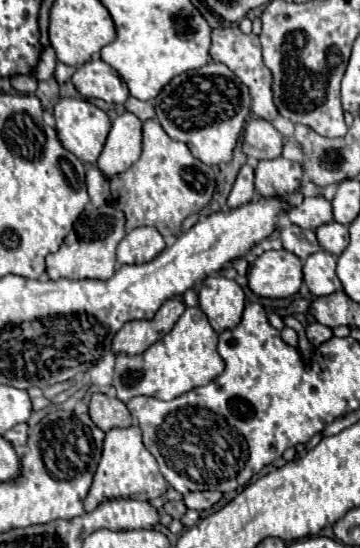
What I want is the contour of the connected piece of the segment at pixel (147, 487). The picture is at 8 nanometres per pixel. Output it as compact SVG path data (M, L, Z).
M127 427L127 429L111 429L105 435L103 441L103 455L97 467L97 473L93 477L91 489L85 497L85 511L93 511L99 503L107 499L141 499L151 501L155 497L161 497L167 491L167 481L161 475L155 457L145 449L141 441L141 429L139 427Z

